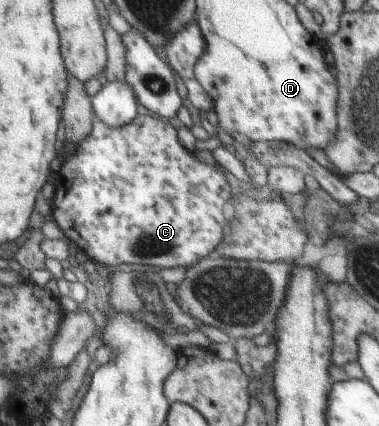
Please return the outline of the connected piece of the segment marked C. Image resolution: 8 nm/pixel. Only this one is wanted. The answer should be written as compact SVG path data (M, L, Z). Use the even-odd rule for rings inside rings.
M148 112L139 114L129 125L122 128L110 128L101 121L95 121L94 130L90 136L76 146L76 151L72 158L65 160L63 166L60 167L61 179L57 181L57 191L53 203L54 220L58 223L65 236L72 240L79 249L81 249L89 259L95 263L104 265L123 265L130 263L136 265L138 270L142 266L147 266L150 272L159 268L184 267L186 269L193 266L195 261L201 261L215 255L217 248L223 243L224 227L229 226L231 208L231 187L225 179L225 175L221 171L217 171L217 167L200 163L193 157L193 153L189 153L177 137L175 127L165 121L161 121L159 116L155 116Z

